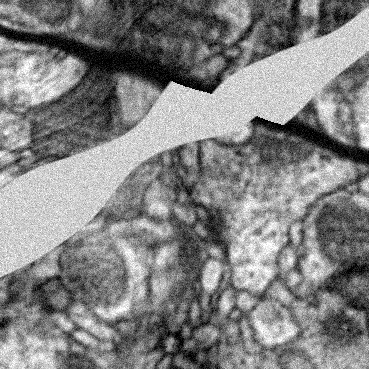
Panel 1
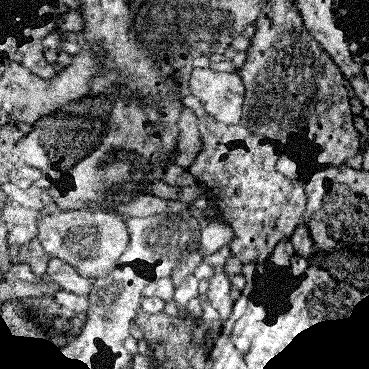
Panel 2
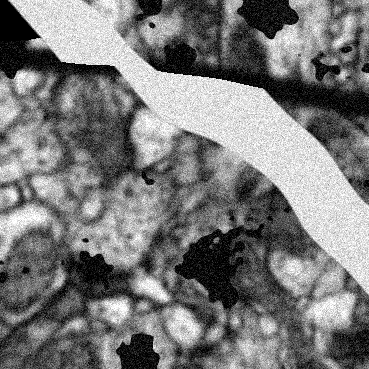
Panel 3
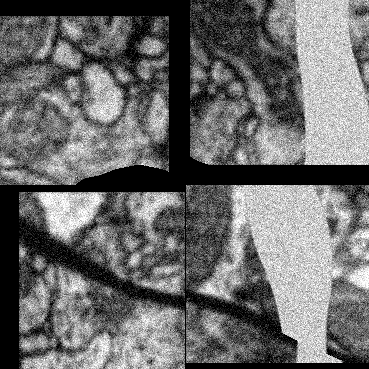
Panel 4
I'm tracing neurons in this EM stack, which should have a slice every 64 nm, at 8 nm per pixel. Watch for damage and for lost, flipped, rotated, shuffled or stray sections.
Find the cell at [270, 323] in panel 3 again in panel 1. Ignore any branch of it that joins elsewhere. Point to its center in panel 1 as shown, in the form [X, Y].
[172, 344]

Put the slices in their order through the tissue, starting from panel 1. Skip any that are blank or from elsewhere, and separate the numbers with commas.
1, 2, 4, 3

